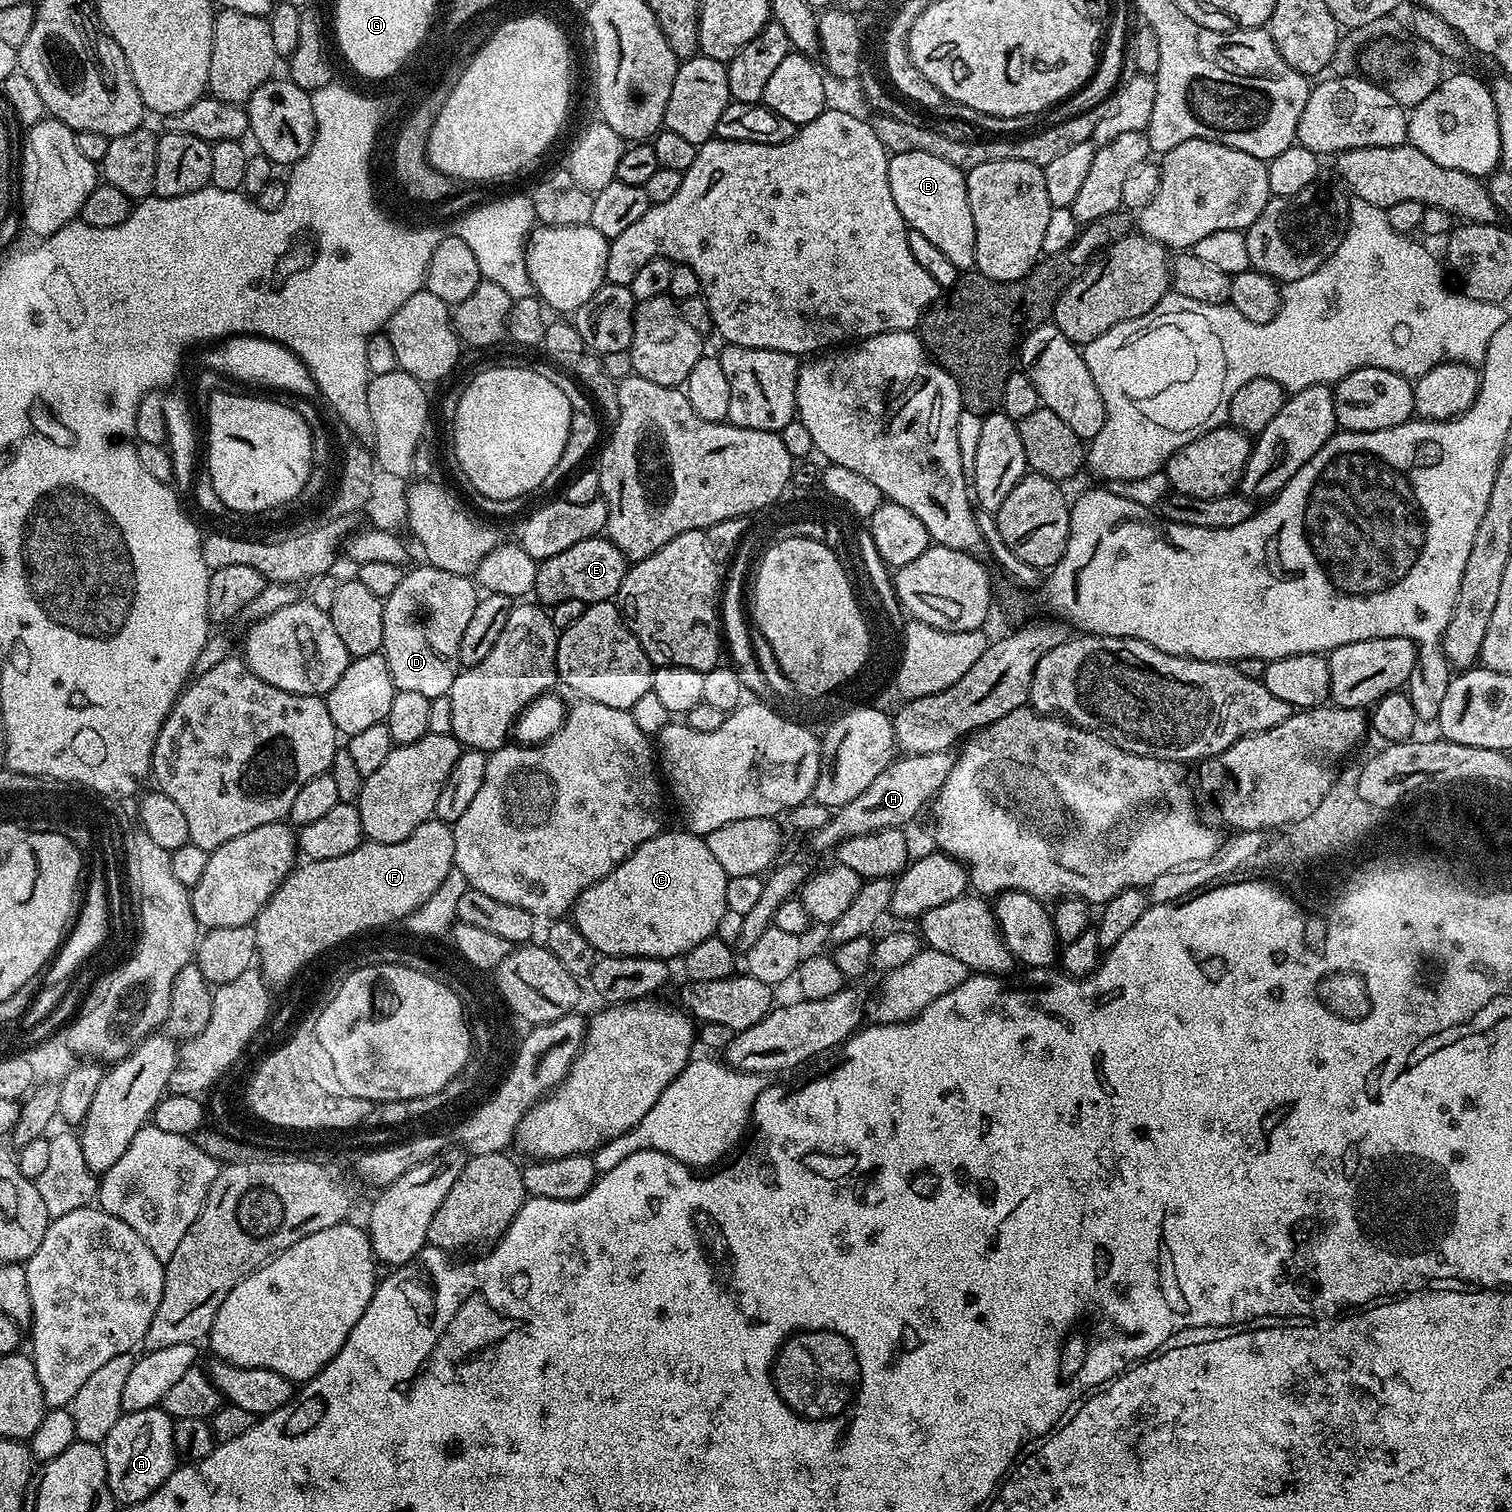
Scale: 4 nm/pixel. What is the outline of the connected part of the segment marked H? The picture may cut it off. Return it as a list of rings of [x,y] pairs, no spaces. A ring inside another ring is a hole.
[[[949,750],[934,754],[904,754],[893,759],[888,768],[882,770],[882,774],[878,774],[862,794],[858,794],[858,798],[854,798],[854,802],[846,802],[846,806],[833,811],[830,822],[820,828],[820,836],[816,836],[816,840],[820,840],[820,844],[835,846],[850,836],[908,826],[923,808],[925,811],[935,800],[946,778],[950,778],[956,758],[957,753]]]

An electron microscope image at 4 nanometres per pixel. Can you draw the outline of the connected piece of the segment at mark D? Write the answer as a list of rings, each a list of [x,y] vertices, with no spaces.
[[[423,566],[405,571],[402,582],[384,600],[384,617],[382,618],[382,649],[386,662],[390,666],[390,678],[398,690],[415,690],[418,694],[426,694],[428,700],[448,695],[454,686],[454,678],[461,671],[462,665],[458,646],[466,625],[476,609],[478,588],[469,577],[450,574],[446,570],[438,570],[431,566]]]

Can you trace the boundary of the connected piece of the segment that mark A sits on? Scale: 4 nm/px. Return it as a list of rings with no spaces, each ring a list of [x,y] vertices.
[[[163,1407],[147,1408],[137,1412],[125,1412],[114,1422],[110,1434],[102,1442],[106,1458],[108,1485],[117,1505],[137,1504],[142,1502],[178,1466],[178,1457],[174,1450],[174,1421]]]

